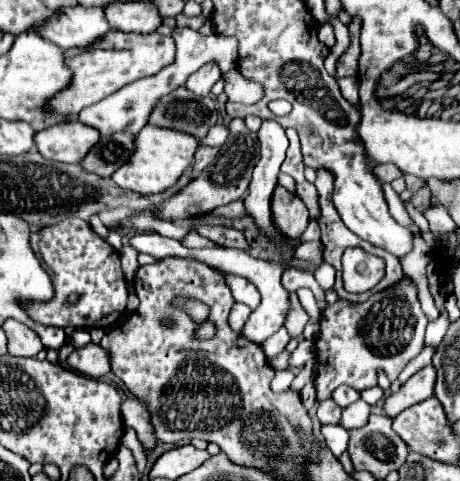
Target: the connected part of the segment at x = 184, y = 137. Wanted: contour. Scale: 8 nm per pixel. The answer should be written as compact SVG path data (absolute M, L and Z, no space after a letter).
M144 126L136 136L136 152L132 154L128 166L122 166L114 172L112 180L126 190L138 194L158 194L174 186L186 168L190 168L194 160L194 152L198 150L198 140L188 134L180 134L176 130L158 128L158 126Z

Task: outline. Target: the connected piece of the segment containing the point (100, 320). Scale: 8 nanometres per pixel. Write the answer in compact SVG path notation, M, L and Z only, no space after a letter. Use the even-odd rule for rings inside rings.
M66 218L56 226L42 228L38 250L52 278L56 294L54 300L44 304L30 302L28 314L36 322L60 328L106 328L120 318L128 298L124 272L120 268L120 254L106 240L94 234L88 222L80 218ZM70 294L78 296L76 304L64 304Z

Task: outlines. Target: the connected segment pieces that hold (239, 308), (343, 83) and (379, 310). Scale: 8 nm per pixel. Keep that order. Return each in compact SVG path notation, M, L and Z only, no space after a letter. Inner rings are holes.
M234 304L232 312L230 312L230 318L228 318L228 322L230 322L232 330L240 332L240 330L242 330L242 326L244 326L244 322L248 320L250 312L252 312L252 310L250 310L246 304Z
M340 79L337 80L337 83L344 98L346 98L350 103L358 105L360 102L358 93L358 81Z
M408 276L380 294L372 294L362 304L348 302L344 298L328 304L322 312L320 332L314 344L316 362L320 364L314 380L318 400L330 398L334 388L340 384L348 384L358 392L372 388L378 382L380 372L384 372L390 380L398 378L404 366L424 348L426 324L428 318L420 308L416 284Z

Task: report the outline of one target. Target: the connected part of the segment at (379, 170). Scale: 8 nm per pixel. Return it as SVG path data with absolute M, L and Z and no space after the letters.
M376 164L374 174L378 176L380 182L392 182L392 180L402 176L400 170L396 170L396 166L392 166L392 164Z

